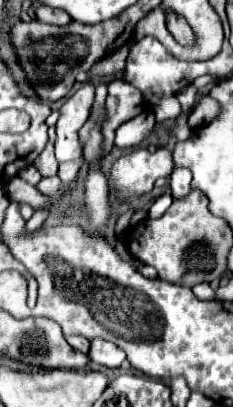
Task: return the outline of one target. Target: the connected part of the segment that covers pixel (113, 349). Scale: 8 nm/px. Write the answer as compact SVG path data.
M102 338L92 340L88 356L96 364L102 364L106 368L120 368L120 364L126 360L126 352L122 348L118 348L114 342L106 342Z

